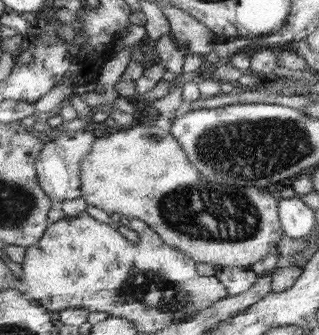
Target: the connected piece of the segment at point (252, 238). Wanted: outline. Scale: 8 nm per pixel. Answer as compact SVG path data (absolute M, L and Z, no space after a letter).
M152 123L150 125L136 125L121 131L110 131L108 136L97 135L96 142L93 144L92 151L88 157L82 161L82 198L86 200L88 205L96 205L116 217L127 215L127 217L135 217L144 221L146 225L153 228L171 247L177 248L179 251L185 252L195 261L210 263L215 267L244 267L251 268L254 263L265 259L273 251L277 251L277 243L279 238L285 235L280 220L280 200L279 196L271 195L269 191L261 189L261 187L236 187L229 185L221 185L221 183L211 183L207 179L202 179L202 173L193 165L189 154L184 147L177 141L177 138L170 132L165 131L161 127L156 127Z

